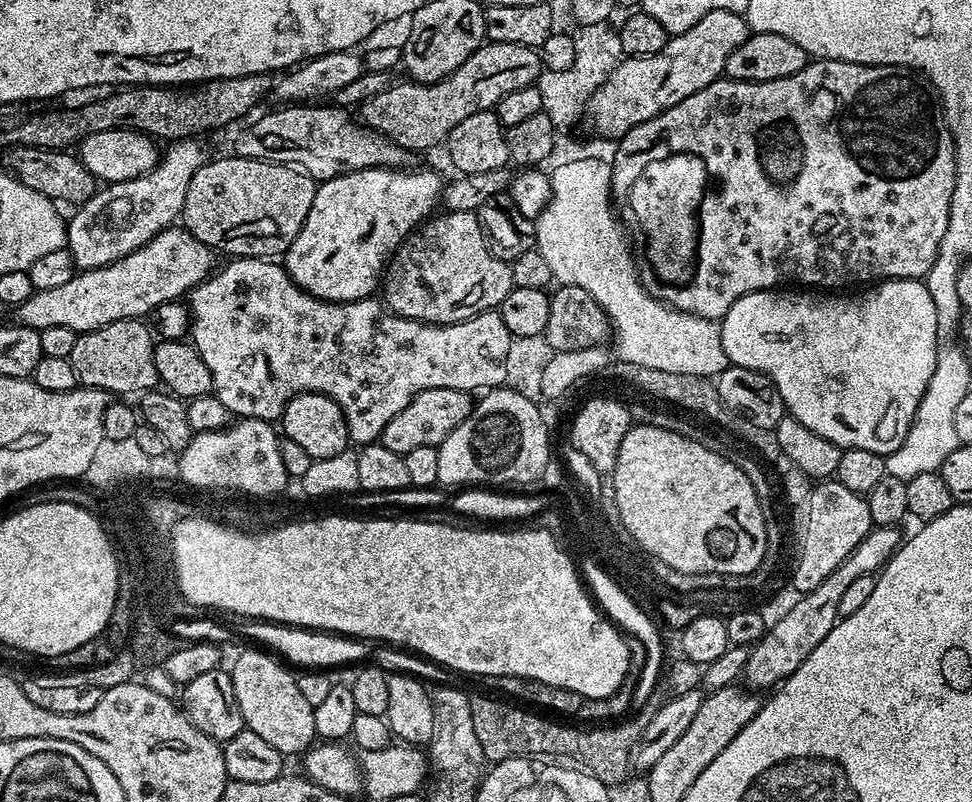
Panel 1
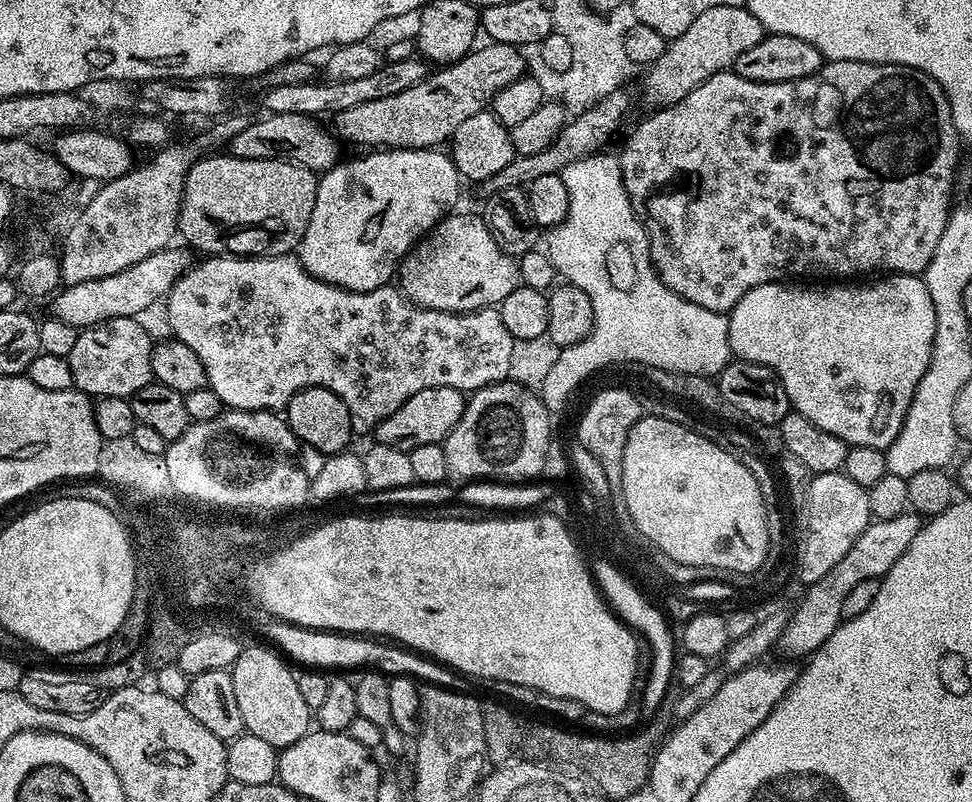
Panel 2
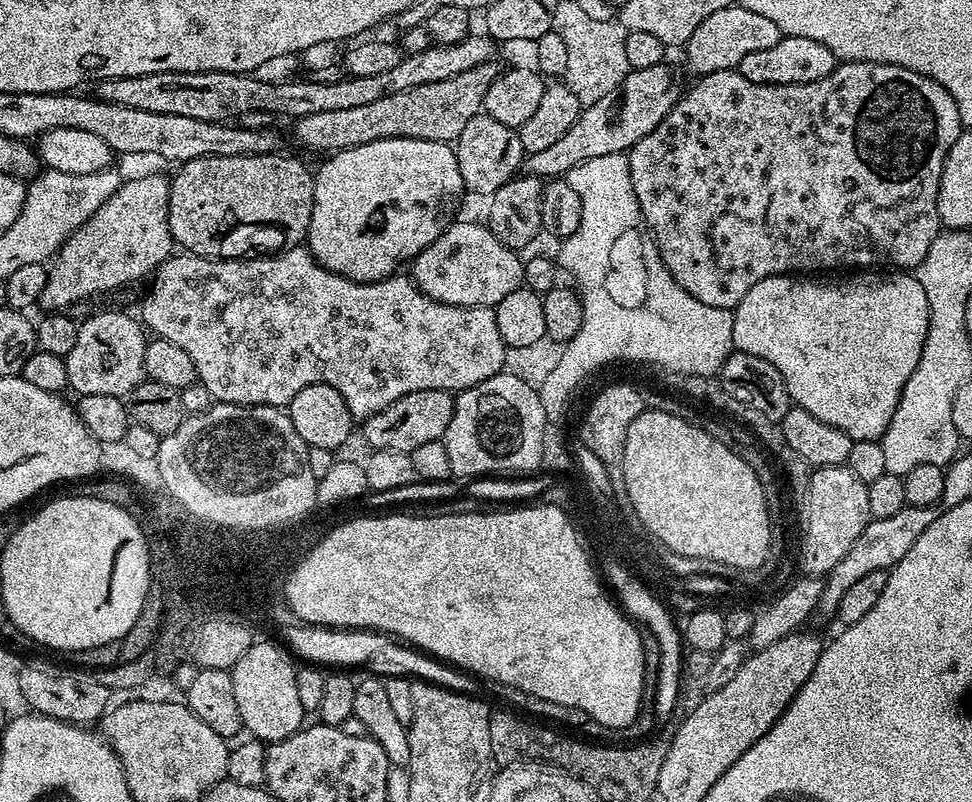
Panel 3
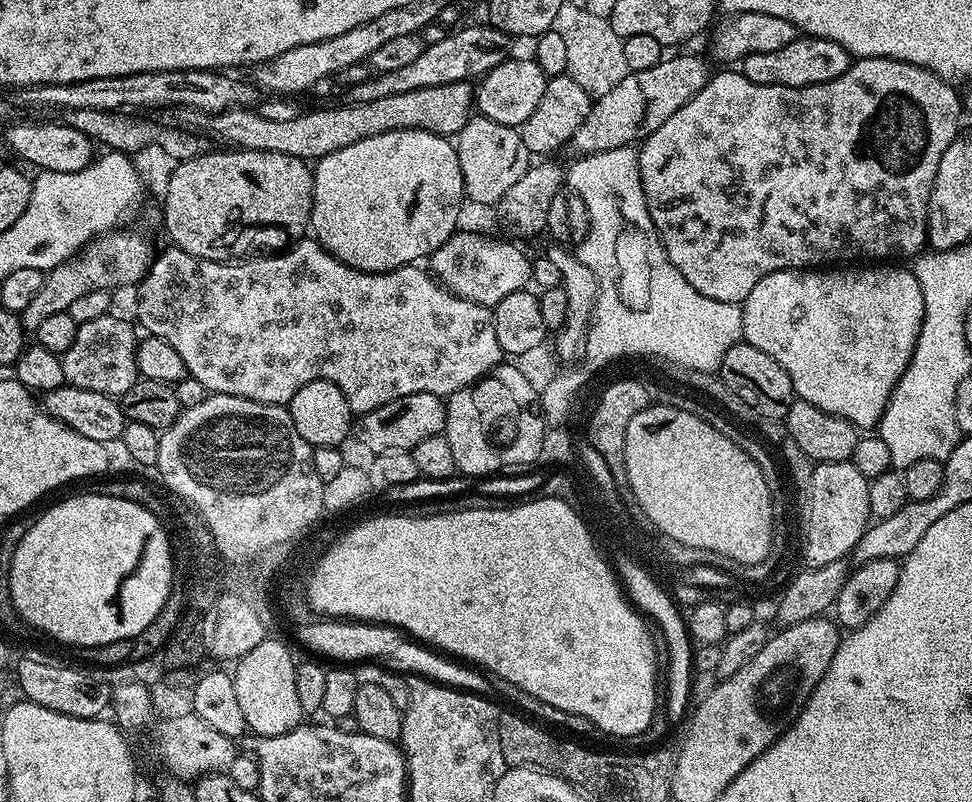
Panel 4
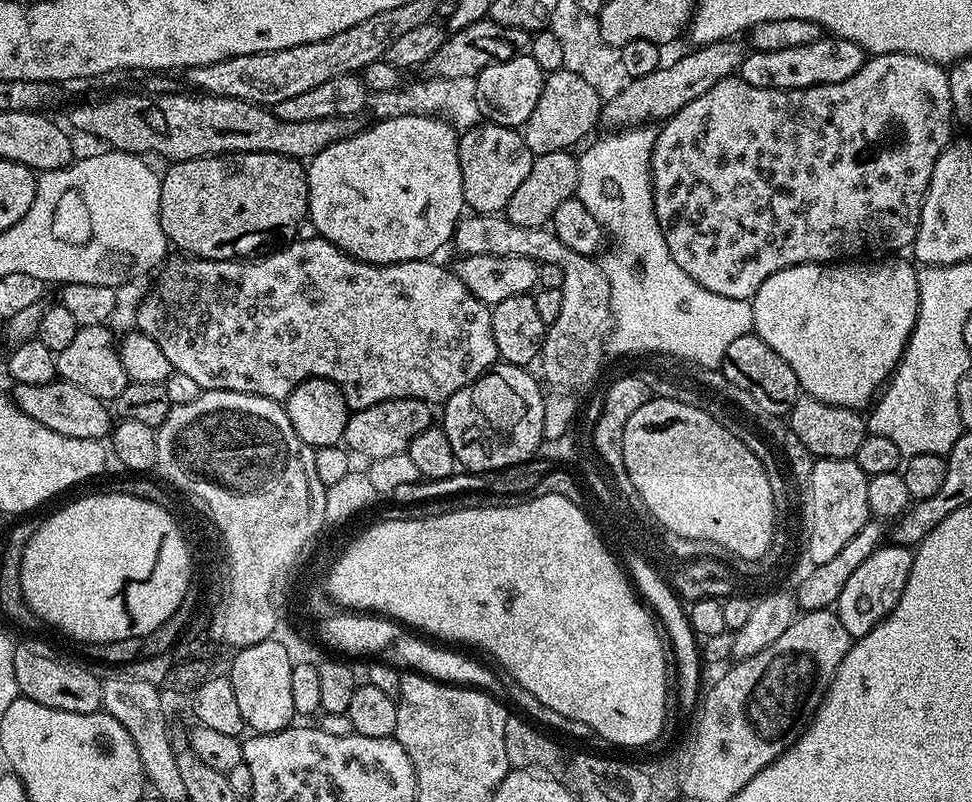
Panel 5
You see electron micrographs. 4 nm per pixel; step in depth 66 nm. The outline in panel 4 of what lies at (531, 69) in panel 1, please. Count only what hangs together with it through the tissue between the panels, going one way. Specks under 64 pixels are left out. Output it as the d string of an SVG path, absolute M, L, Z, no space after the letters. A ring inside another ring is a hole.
M463 80L446 86L426 86L406 94L390 94L390 98L377 98L374 102L343 103L337 108L316 108L313 112L301 110L286 122L270 122L270 118L262 118L251 107L231 108L209 116L193 115L191 127L203 130L213 141L221 140L224 143L221 145L236 150L277 152L315 162L326 154L334 154L334 150L362 142L362 138L374 138L374 134L386 134L399 128L424 128L439 136L455 137L473 115L474 88Z

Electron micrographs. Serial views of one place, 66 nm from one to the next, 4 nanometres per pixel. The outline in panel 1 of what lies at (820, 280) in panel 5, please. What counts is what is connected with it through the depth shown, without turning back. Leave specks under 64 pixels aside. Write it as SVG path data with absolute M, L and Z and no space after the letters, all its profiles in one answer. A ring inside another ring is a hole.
M923 279L918 280L882 280L857 291L855 294L833 294L828 290L769 290L767 292L751 292L734 306L719 321L722 334L722 350L726 350L729 365L737 364L746 370L758 370L766 374L774 382L778 394L782 394L787 415L798 418L802 426L814 430L814 434L822 434L822 438L834 442L840 449L857 448L858 450L874 450L874 454L888 456L906 438L910 426L914 422L914 414L918 410L918 402L922 402L922 394L930 384L930 374L934 374L936 365L936 319L934 318L934 302L930 298L930 290Z

